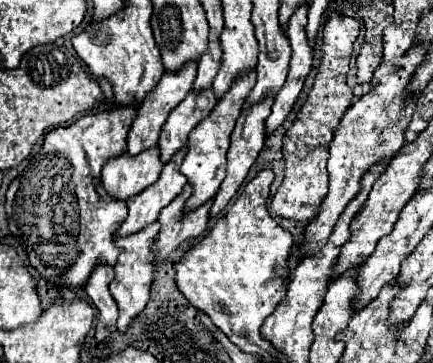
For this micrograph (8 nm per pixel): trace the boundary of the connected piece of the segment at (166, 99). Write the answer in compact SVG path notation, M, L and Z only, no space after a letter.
M186 65L186 69L182 69L182 73L164 73L162 75L162 81L158 81L158 85L154 87L154 93L150 93L150 97L146 97L146 101L138 107L138 115L132 123L130 133L128 133L128 153L130 155L138 155L144 149L150 149L150 147L158 145L158 135L160 135L160 129L162 129L168 113L192 89L194 77L196 77L196 65Z

